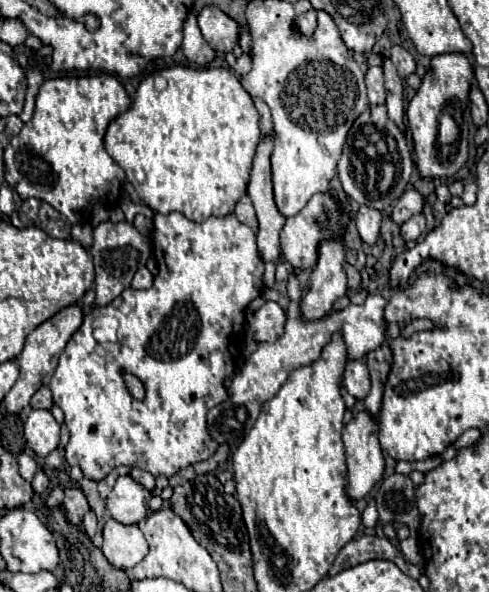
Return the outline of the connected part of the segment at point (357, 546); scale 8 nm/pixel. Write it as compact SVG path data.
M361 536L361 538L355 538L351 540L347 546L343 546L343 550L337 554L329 574L337 574L345 568L351 568L351 566L357 566L361 562L367 562L367 560L375 560L375 558L381 558L381 560L389 560L393 564L399 566L401 572L407 570L407 564L401 556L401 552L387 540L387 538L379 538L379 536Z

